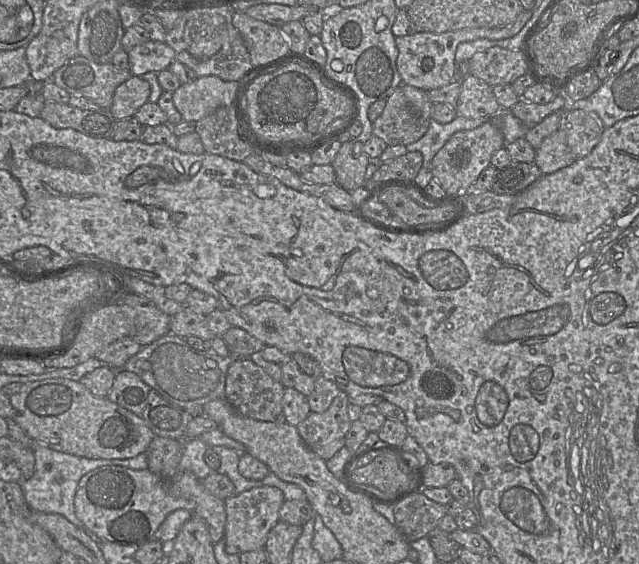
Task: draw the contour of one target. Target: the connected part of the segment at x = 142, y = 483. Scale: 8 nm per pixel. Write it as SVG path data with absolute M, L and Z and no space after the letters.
M119 465L102 466L88 472L79 480L74 498L75 514L82 522L84 528L100 540L121 545L137 544L141 546L151 540L153 534L167 515L177 509L186 509L192 515L198 515L205 519L213 543L220 541L224 537L226 523L224 500L209 493L203 485L203 480L198 479L189 470L178 472L170 480L164 480L148 468L134 470Z

